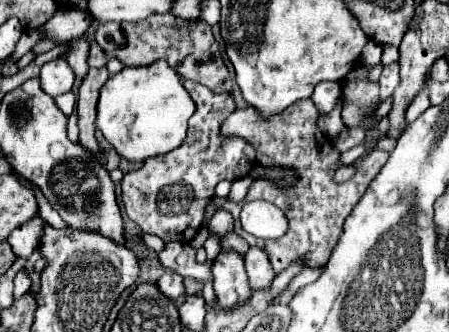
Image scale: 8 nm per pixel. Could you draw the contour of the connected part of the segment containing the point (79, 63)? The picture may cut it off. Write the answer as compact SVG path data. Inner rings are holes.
M77 37L69 41L69 51L67 51L67 63L75 69L75 85L73 85L73 93L77 93L77 85L81 85L81 81L85 79L85 73L89 71L87 59L89 59L89 41L85 37Z

